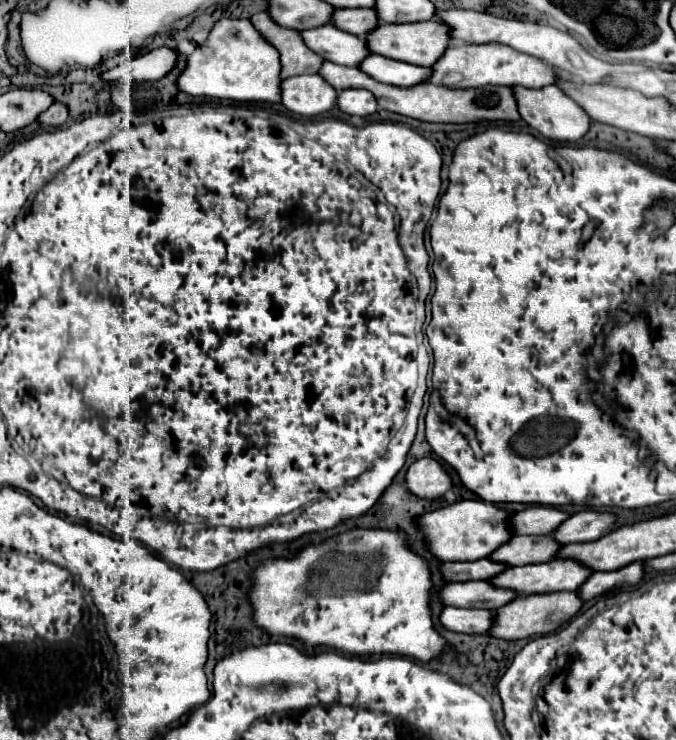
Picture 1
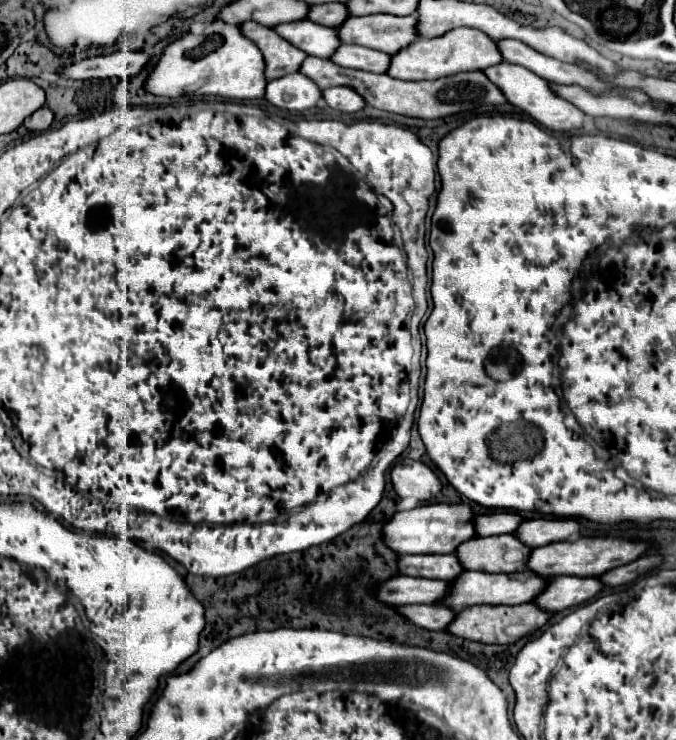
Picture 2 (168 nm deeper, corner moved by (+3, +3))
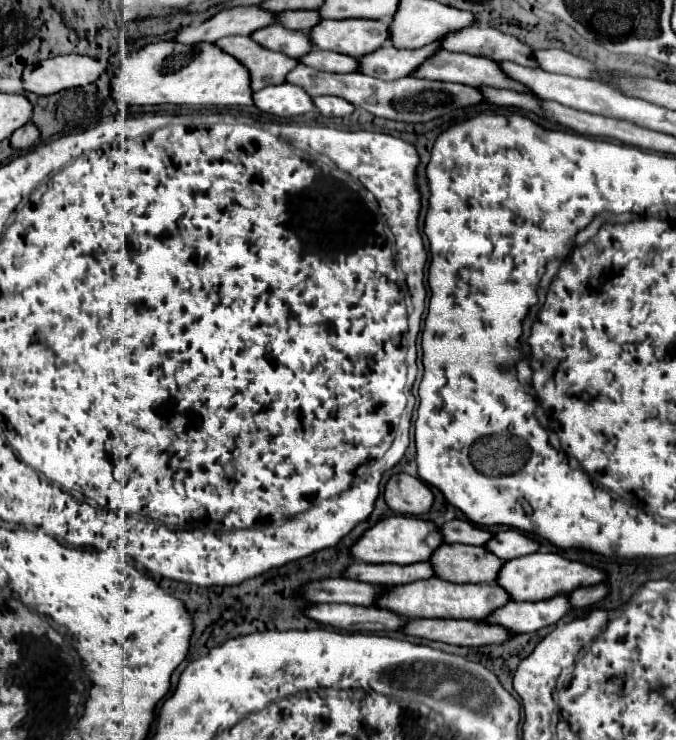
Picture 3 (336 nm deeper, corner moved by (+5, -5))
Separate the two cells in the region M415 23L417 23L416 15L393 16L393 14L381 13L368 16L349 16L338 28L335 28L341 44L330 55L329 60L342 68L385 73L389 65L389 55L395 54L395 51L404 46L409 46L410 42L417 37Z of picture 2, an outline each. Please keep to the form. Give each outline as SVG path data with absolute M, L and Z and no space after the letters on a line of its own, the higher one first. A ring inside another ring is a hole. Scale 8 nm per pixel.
M381 13L349 16L335 30L340 43L365 46L392 55L404 46L409 46L417 37L415 23L416 15L393 16Z
M339 44L330 59L337 66L375 73L387 72L389 55L365 46Z

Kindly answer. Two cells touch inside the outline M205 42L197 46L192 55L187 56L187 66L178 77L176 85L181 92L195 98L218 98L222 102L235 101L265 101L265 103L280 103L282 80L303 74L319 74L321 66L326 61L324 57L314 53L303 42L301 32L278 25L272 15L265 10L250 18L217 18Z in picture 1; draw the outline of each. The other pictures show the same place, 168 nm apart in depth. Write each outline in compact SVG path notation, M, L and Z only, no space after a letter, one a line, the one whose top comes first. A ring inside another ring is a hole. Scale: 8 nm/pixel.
M268 10L256 13L256 15L250 17L250 21L253 23L253 26L255 26L255 29L257 29L257 32L261 33L261 35L265 37L265 40L270 41L273 44L273 47L275 47L278 53L280 53L282 67L280 73L281 80L297 75L320 73L321 66L326 60L305 45L301 32L278 25L277 22L273 20L272 15L268 13Z
M217 18L205 42L187 56L187 66L178 77L176 85L181 92L195 98L218 98L222 102L265 101L280 103L281 62L280 53L270 41L257 32L250 18Z

